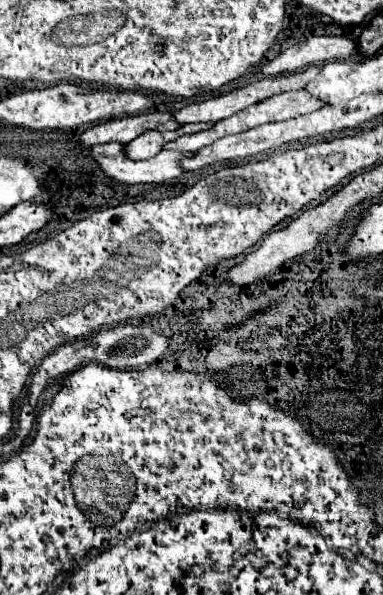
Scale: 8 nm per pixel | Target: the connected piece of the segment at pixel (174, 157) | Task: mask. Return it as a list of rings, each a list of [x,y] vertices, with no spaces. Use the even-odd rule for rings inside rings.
[[[97,144],[91,148],[91,158],[101,166],[101,172],[121,184],[139,184],[139,182],[165,182],[177,178],[183,168],[179,160],[191,156],[189,152],[161,150],[157,156],[141,162],[127,160],[123,156],[121,144]]]

